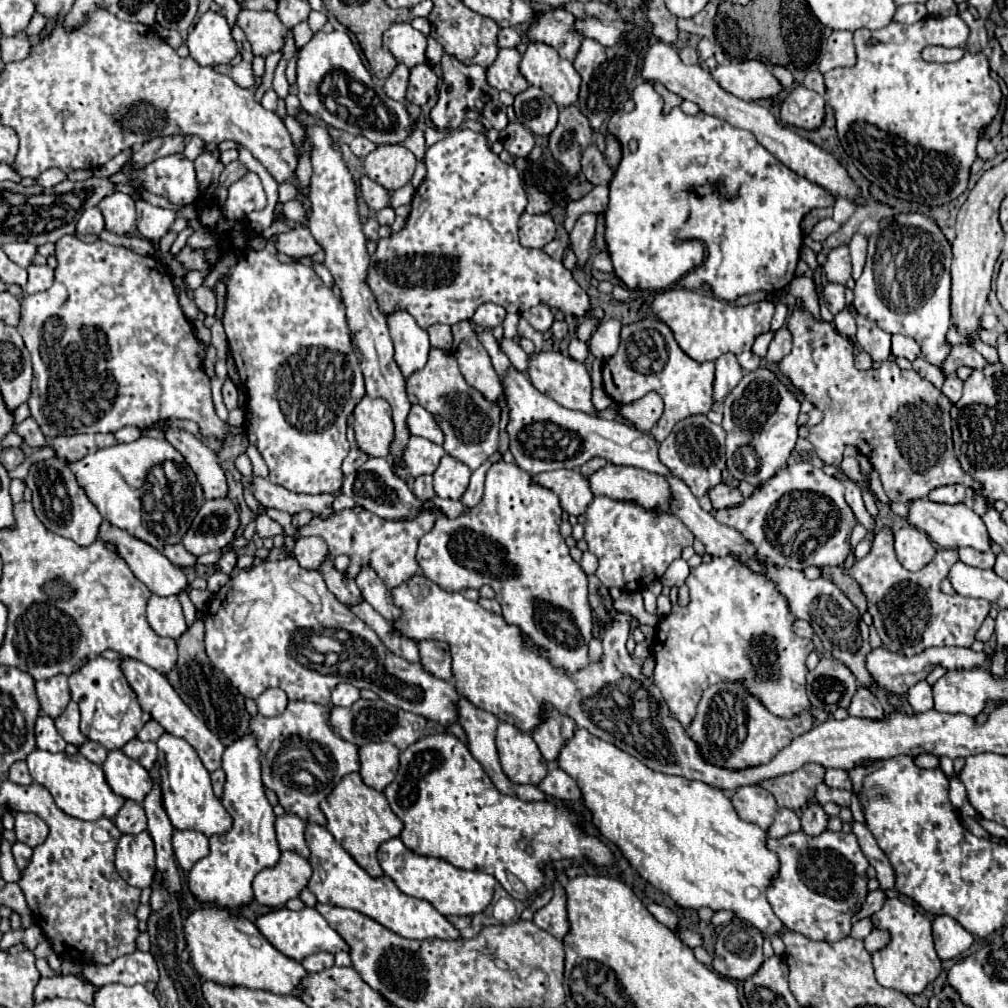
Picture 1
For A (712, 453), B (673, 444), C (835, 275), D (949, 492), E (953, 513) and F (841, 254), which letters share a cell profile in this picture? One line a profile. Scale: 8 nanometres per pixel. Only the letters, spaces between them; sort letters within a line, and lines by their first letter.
A B
C F
D
E

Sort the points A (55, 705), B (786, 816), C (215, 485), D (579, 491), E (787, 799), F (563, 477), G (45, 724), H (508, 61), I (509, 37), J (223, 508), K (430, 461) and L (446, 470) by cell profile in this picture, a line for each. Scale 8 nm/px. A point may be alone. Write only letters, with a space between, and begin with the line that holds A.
A
B
C
D F
E
G
H
I
J
K
L

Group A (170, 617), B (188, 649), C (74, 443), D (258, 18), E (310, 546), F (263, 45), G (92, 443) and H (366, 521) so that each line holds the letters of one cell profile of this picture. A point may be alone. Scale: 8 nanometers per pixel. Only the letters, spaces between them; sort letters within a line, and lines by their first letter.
A
B
C G
D F
E
H

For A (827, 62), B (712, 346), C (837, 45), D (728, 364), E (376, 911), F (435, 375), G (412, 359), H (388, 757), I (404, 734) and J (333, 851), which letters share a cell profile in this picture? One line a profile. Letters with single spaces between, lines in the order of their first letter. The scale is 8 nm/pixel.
A C
B
D
E J
F
G
H
I

